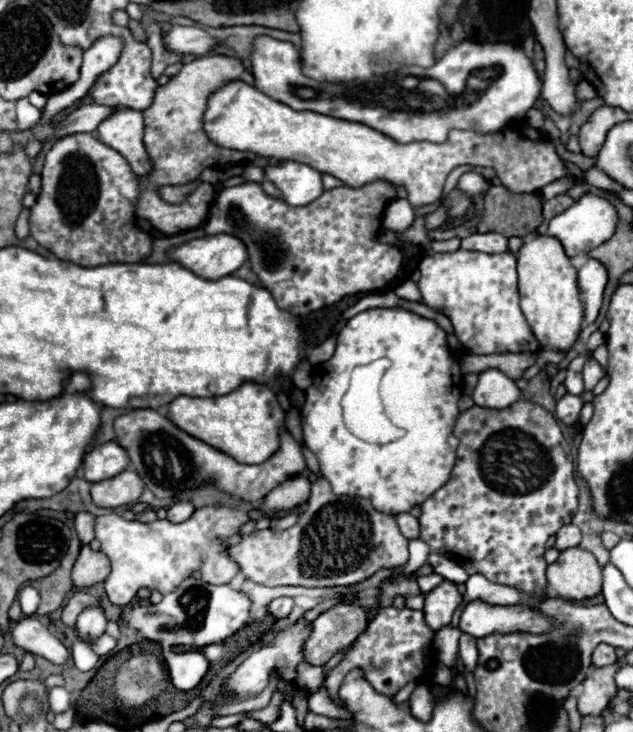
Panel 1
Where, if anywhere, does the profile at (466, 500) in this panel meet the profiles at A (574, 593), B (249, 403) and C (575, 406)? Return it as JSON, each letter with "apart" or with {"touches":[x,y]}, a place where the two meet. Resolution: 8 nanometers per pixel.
{"A":{"touches":[546,580]},"B":"apart","C":{"touches":[556,418]}}

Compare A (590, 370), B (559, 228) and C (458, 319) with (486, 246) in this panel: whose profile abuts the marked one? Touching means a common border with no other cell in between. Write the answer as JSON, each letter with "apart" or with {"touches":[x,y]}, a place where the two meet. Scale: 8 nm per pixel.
{"A":"apart","B":"apart","C":{"touches":[483,252]}}

